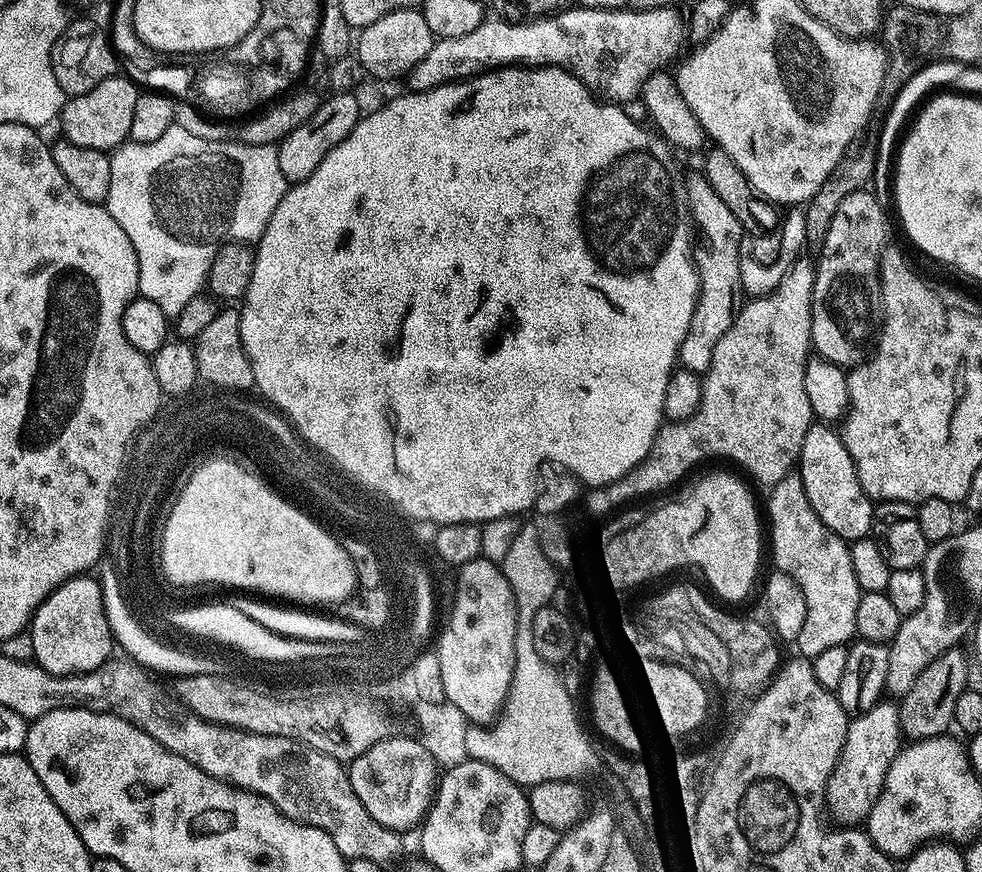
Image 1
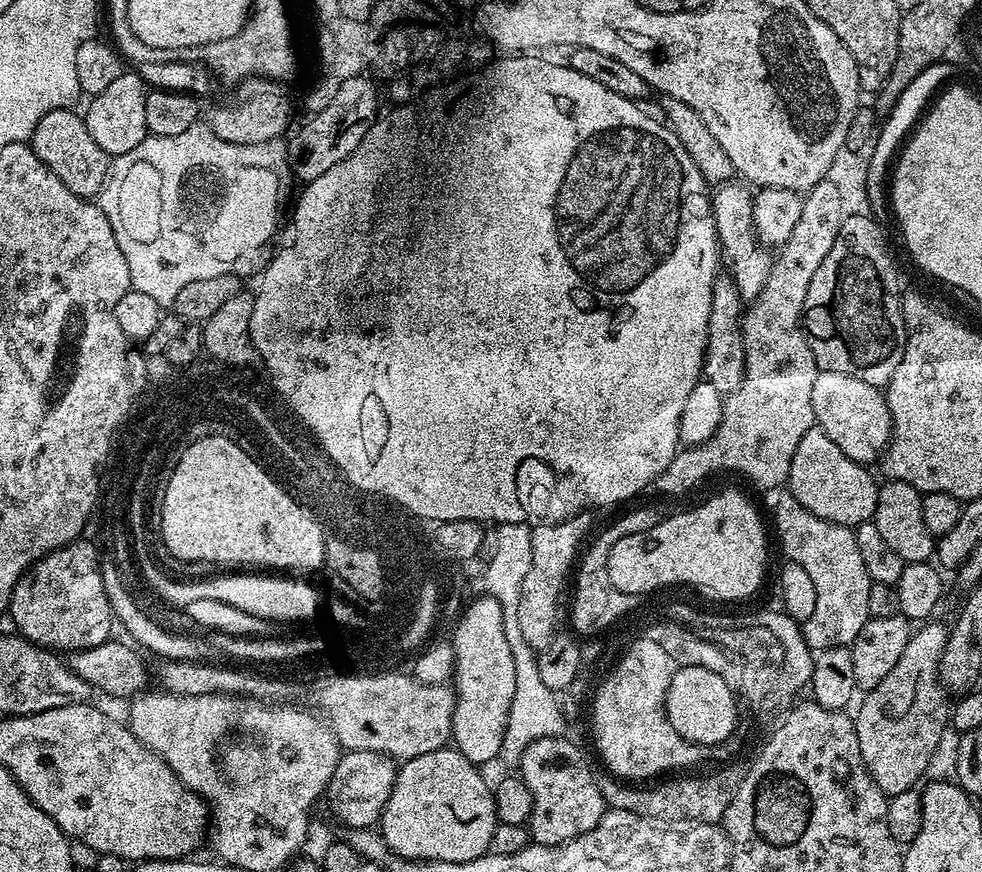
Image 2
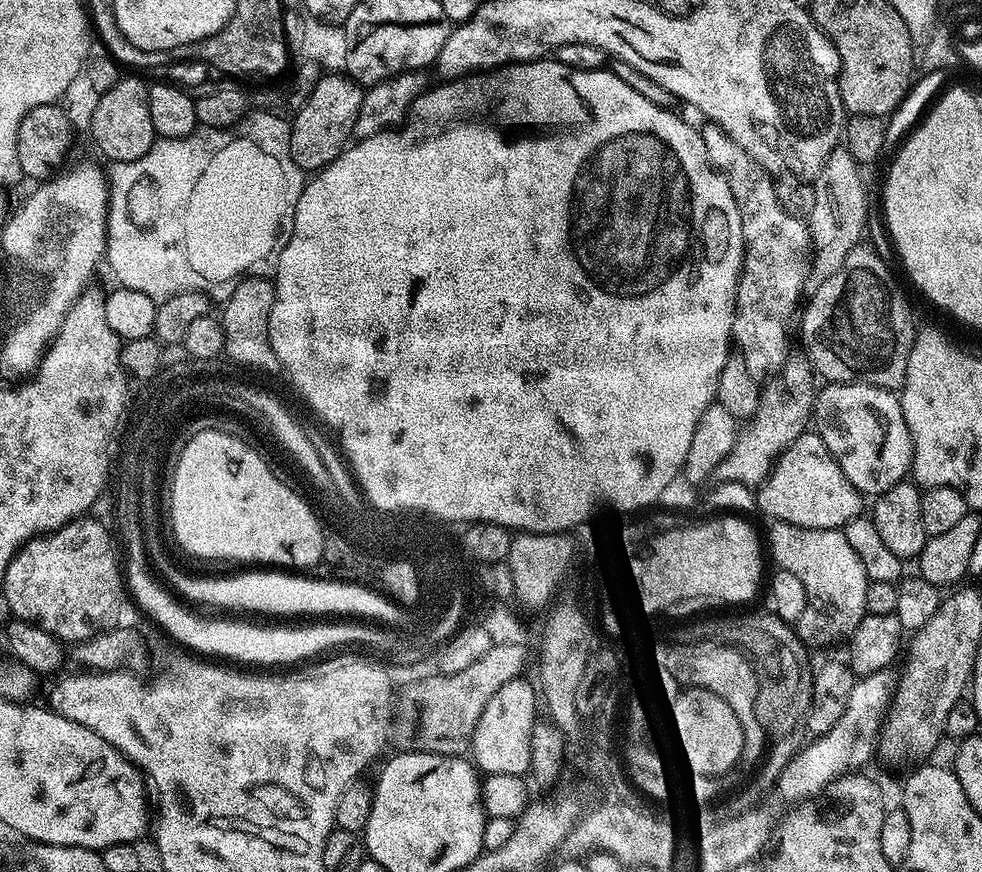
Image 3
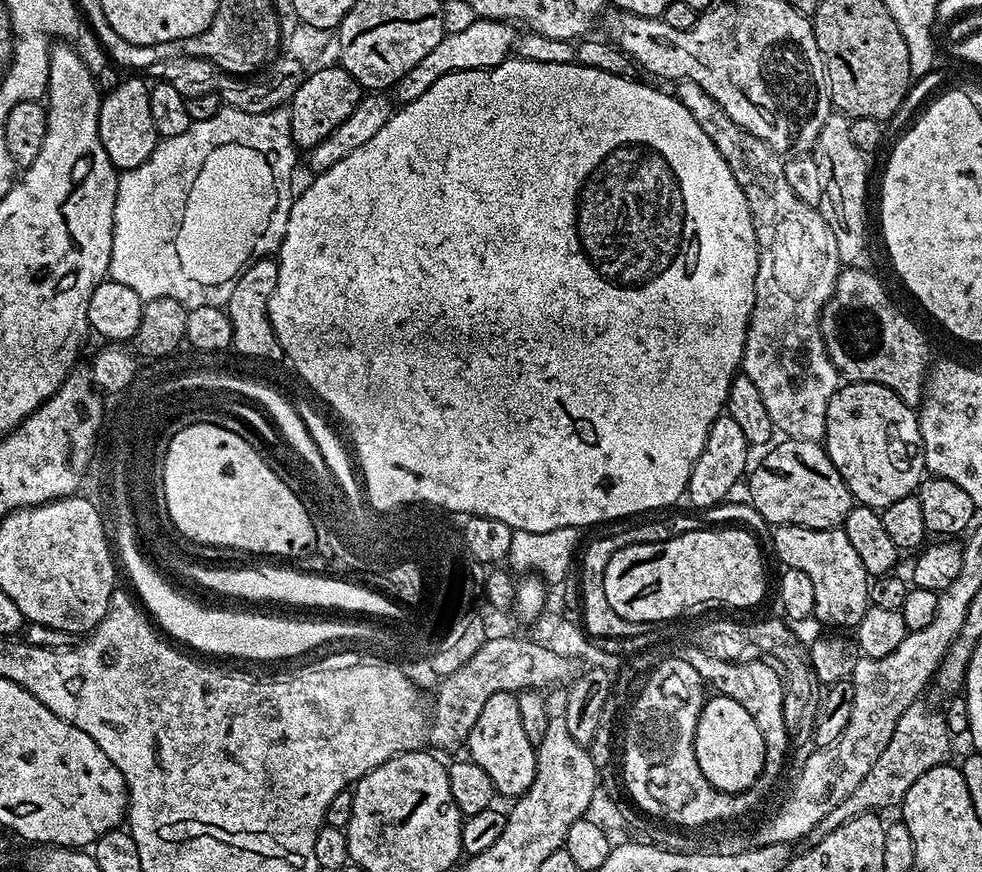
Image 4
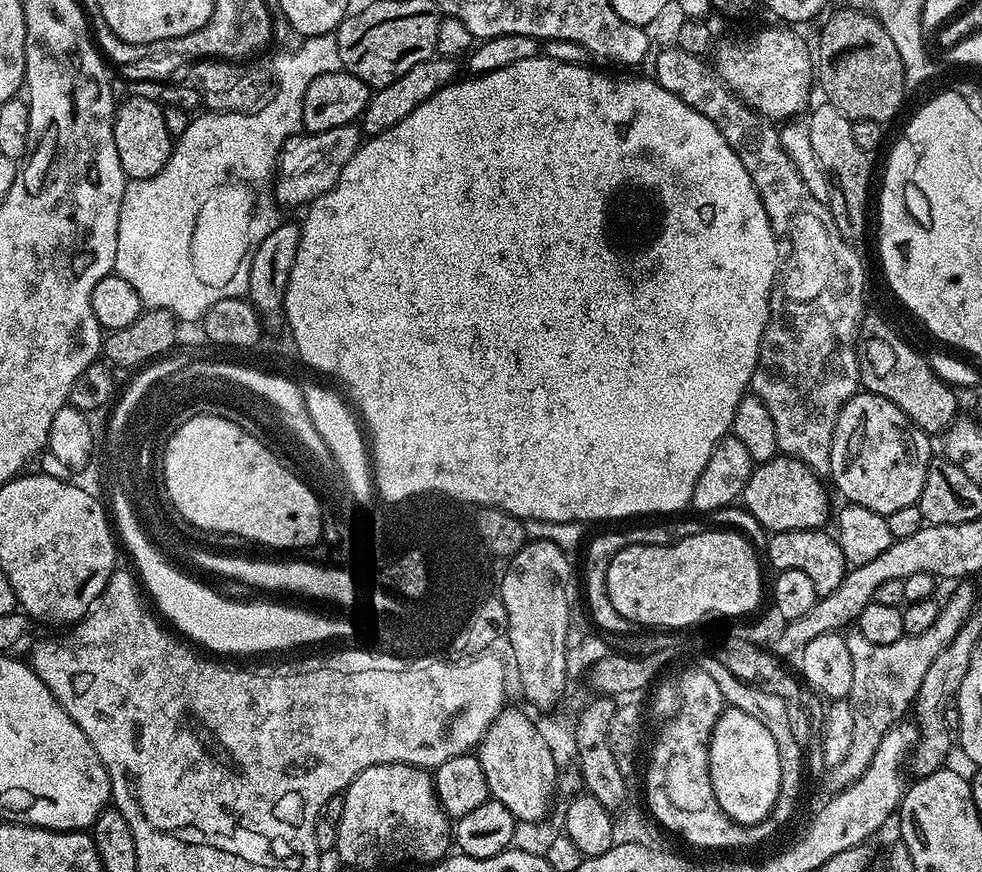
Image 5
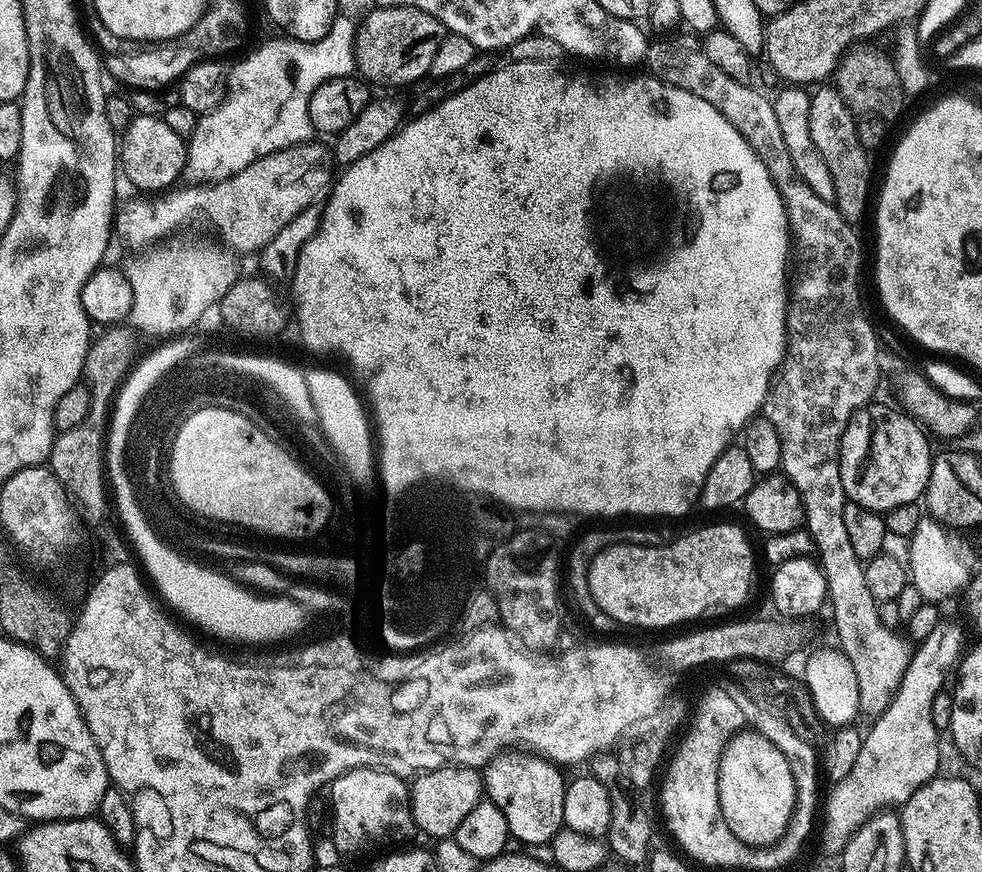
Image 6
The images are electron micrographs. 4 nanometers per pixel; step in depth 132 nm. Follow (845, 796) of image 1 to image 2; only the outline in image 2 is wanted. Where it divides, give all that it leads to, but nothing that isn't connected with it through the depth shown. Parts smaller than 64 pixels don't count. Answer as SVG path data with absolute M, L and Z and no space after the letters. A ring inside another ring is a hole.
M921 623L913 631L902 658L878 686L867 689L868 697L854 712L860 760L889 798L913 791L921 783L920 775L927 770L950 720L950 704L944 701L946 693L940 684L940 655L946 646L948 628L932 623Z

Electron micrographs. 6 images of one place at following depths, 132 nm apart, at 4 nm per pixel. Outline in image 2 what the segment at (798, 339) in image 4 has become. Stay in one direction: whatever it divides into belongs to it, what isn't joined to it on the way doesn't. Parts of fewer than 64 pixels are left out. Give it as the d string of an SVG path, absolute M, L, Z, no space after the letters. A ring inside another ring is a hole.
M736 183L719 185L711 193L712 217L716 220L716 234L720 237L722 254L726 264L732 267L730 275L740 291L740 299L751 302L758 298L758 294L762 294L762 286L766 286L768 275L772 273L774 256L756 237L753 189L747 183Z

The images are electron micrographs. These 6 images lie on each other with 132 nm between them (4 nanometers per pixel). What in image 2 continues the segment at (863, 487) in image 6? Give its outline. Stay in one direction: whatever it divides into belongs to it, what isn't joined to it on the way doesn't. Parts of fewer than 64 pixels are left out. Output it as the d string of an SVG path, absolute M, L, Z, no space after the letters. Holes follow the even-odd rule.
M817 371L814 391L810 397L814 401L816 423L821 430L854 462L865 466L879 461L892 438L892 419L888 409L888 397L883 391L862 378L850 378L850 374Z

